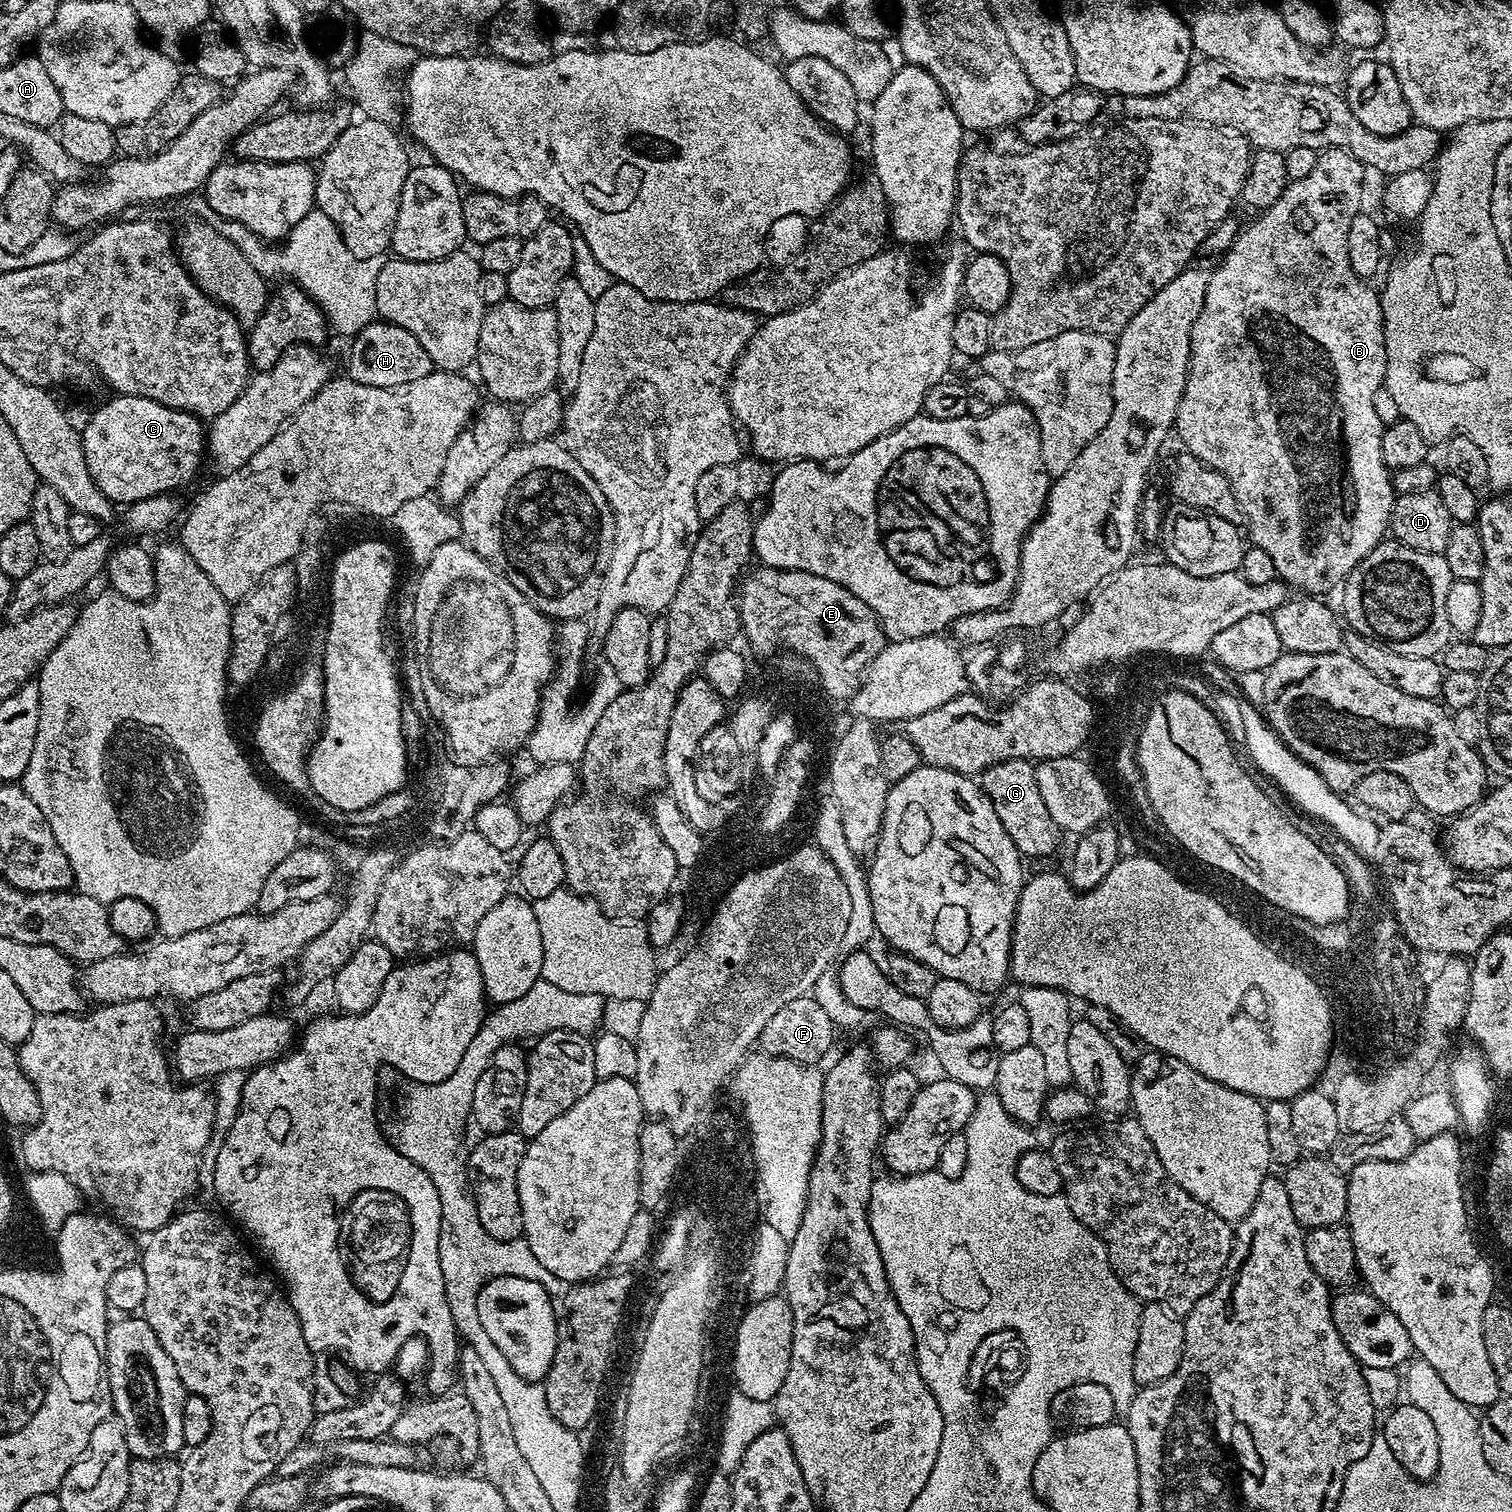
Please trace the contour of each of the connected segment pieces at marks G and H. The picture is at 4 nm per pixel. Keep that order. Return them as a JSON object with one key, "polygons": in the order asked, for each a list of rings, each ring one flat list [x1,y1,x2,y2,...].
{"polygons":[[[1011,760,998,762,990,766,979,777,978,783,990,798,990,806,994,806,994,814,998,814,998,822,1010,834,1010,842,1019,850,1021,857,1048,856,1060,844,1062,829,1054,818,1050,818,1050,810,1046,810,1046,802,1042,802,1042,790,1038,790,1036,769,1031,760]],[[373,322,362,331,351,337,352,349,348,352,347,379,362,382,366,386,379,388,397,388,420,378,426,378,433,372,434,365,430,354,422,350,418,338,410,334,410,330,402,330,402,326,387,322]]]}

